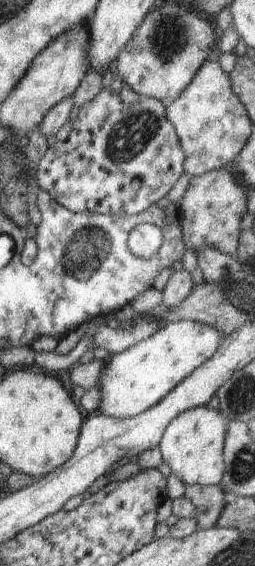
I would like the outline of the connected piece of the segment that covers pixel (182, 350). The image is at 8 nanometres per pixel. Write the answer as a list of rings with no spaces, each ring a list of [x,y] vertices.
[[[193,320],[167,322],[147,339],[135,342],[105,360],[98,387],[102,399],[96,413],[112,418],[130,418],[158,404],[176,385],[203,365],[219,349],[222,333]]]

